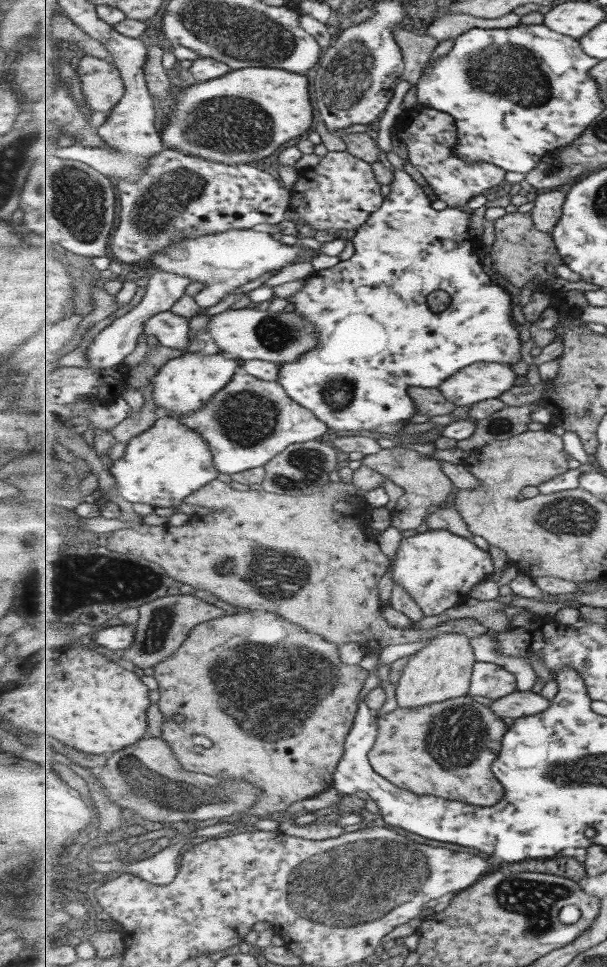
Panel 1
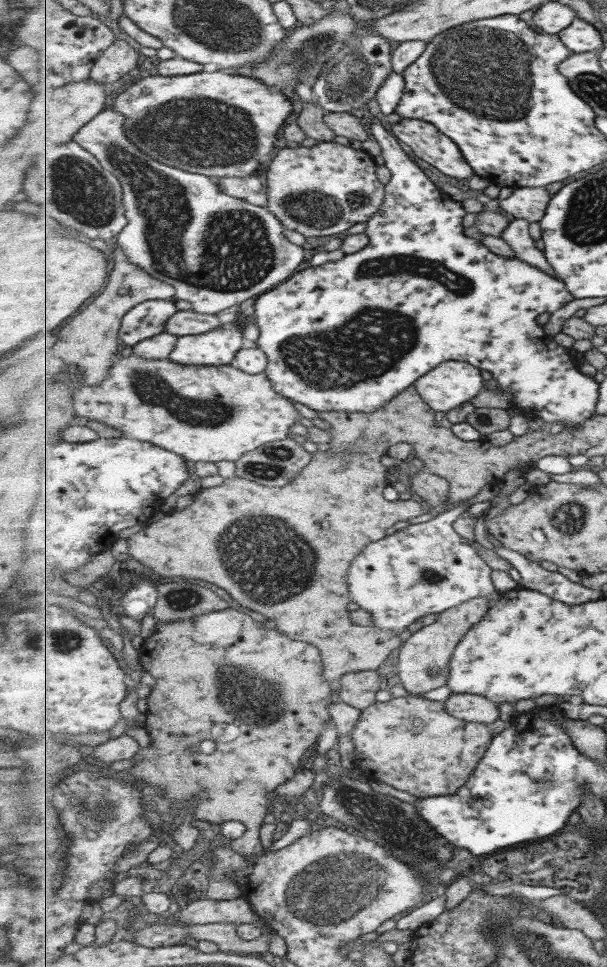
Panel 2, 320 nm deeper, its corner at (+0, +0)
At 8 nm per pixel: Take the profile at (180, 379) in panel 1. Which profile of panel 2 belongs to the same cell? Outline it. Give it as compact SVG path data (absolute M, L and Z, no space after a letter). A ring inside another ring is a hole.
M228 319L218 329L179 337L170 359L182 365L231 365L241 348L243 328Z

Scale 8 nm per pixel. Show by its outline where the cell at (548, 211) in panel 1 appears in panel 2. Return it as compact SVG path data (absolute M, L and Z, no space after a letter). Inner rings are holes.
M527 187L514 189L506 198L496 203L496 209L515 221L525 219L540 223L545 218L552 196L547 188Z

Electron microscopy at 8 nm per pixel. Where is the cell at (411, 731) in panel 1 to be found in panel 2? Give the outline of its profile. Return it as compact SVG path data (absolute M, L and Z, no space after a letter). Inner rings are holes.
M407 695L396 697L389 702L376 702L362 710L361 718L352 732L355 743L357 769L367 779L378 780L406 790L419 798L431 796L454 795L478 768L484 754L494 740L487 724L467 722L449 714L445 702L435 702L427 698Z

